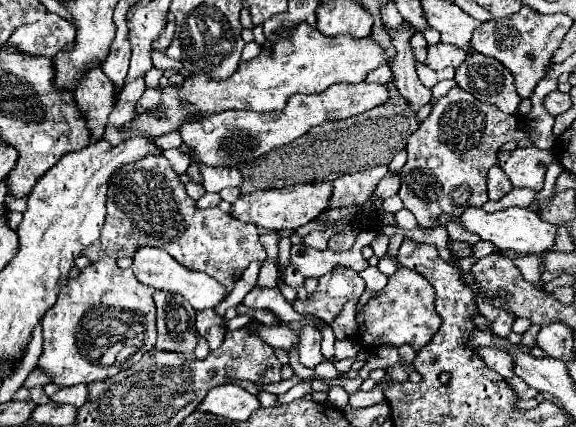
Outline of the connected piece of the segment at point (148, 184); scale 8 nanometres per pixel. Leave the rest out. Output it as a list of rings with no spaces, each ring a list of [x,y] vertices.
[[[148,154],[142,160],[136,160],[128,166],[122,166],[112,174],[108,180],[108,202],[106,202],[106,222],[102,228],[100,238],[82,250],[82,256],[88,260],[98,260],[104,256],[118,258],[118,242],[140,242],[140,244],[150,244],[164,248],[176,262],[190,270],[200,270],[224,284],[228,290],[234,288],[234,282],[242,276],[242,272],[248,268],[252,261],[264,262],[266,260],[266,250],[258,242],[258,228],[248,222],[240,222],[232,218],[230,214],[224,214],[218,206],[216,208],[196,208],[196,200],[192,200],[186,194],[184,184],[180,182],[180,176],[172,168],[172,164],[162,156]]]

